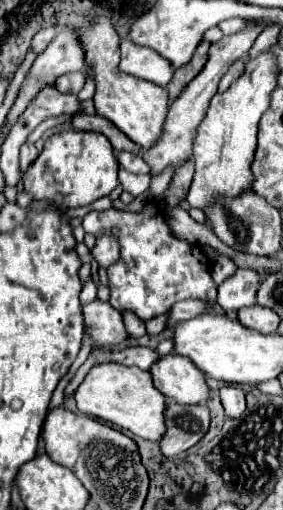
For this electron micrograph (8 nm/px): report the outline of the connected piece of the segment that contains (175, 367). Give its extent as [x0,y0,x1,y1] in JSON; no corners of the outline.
[150,355,210,405]

